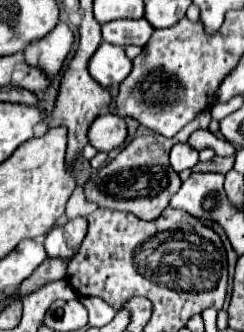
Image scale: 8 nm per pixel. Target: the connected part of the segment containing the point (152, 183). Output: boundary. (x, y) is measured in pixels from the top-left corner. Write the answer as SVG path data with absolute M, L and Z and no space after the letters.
M201 110L201 114L193 122L189 122L189 126L179 130L173 138L165 138L161 134L135 136L117 154L115 160L111 160L107 166L103 166L99 172L91 176L91 180L85 184L87 200L99 204L101 208L131 212L141 220L157 220L161 212L167 208L171 196L181 188L181 178L169 164L171 146L177 142L187 142L195 130L209 128L209 122L211 122L209 110Z

